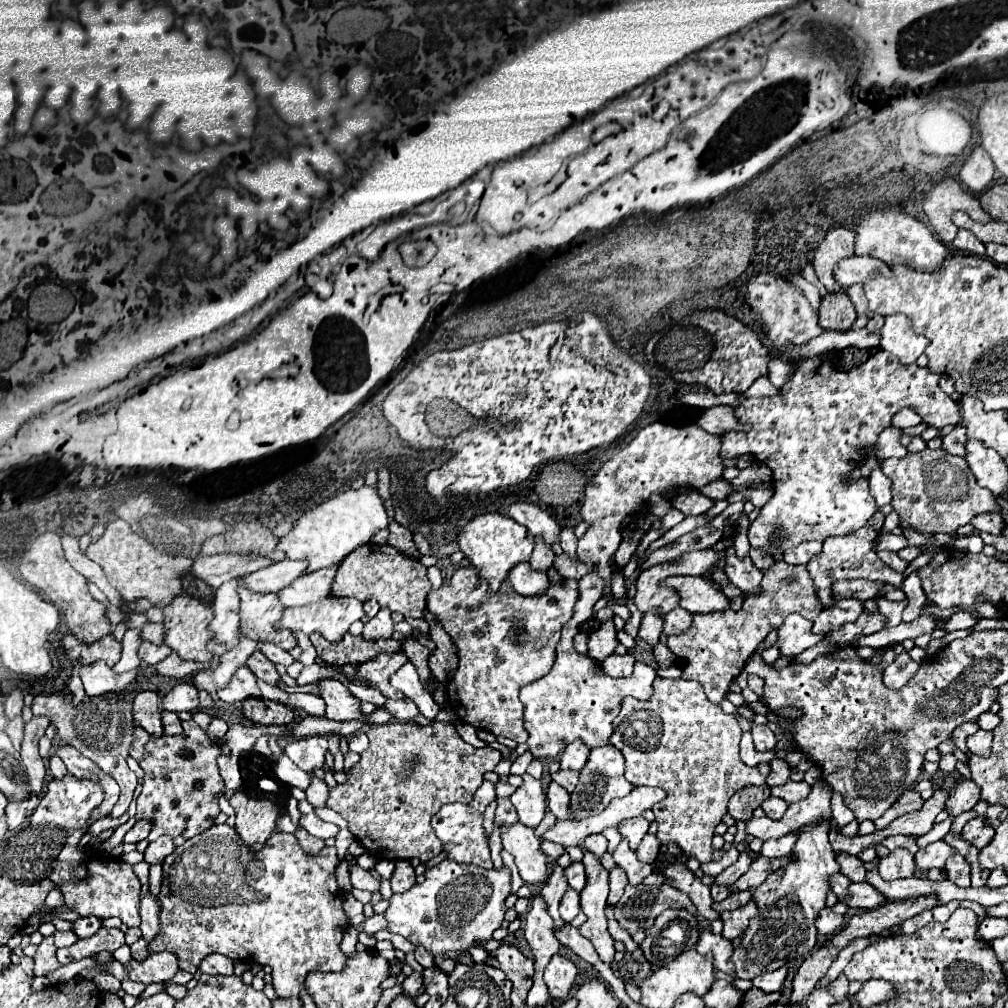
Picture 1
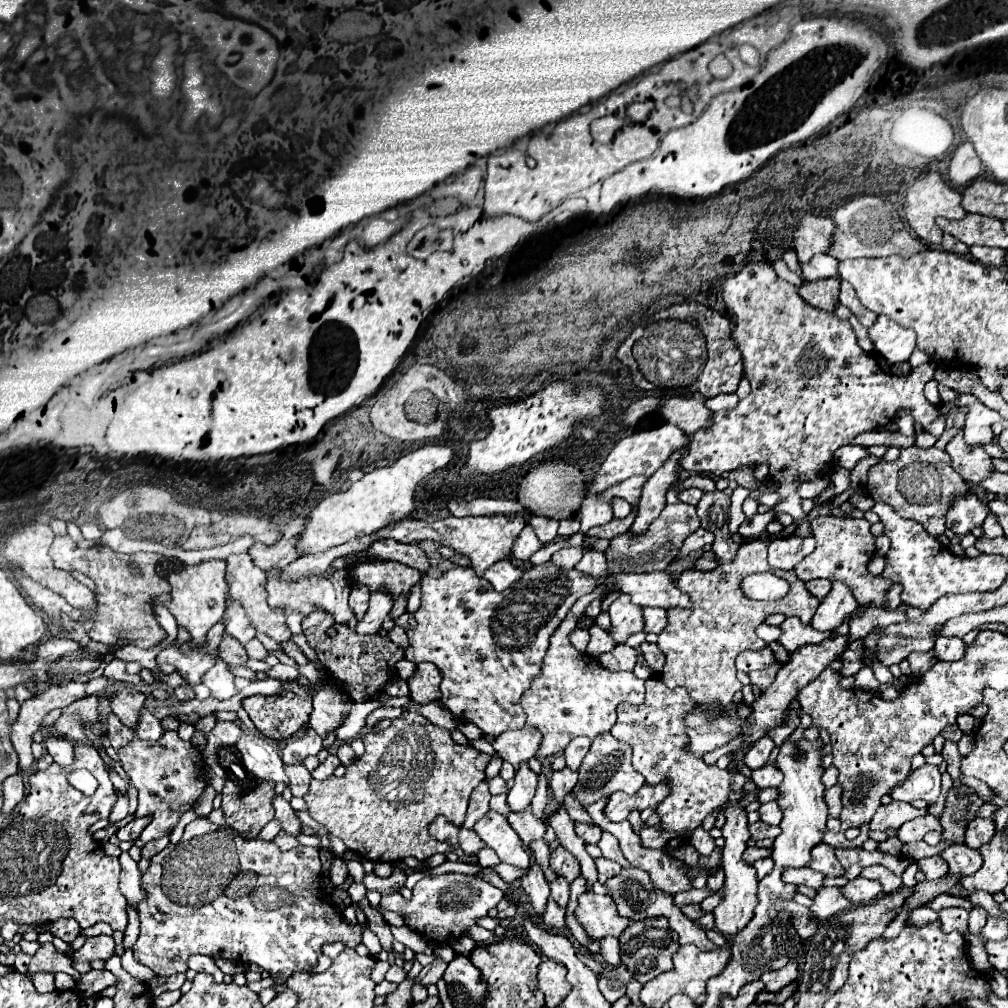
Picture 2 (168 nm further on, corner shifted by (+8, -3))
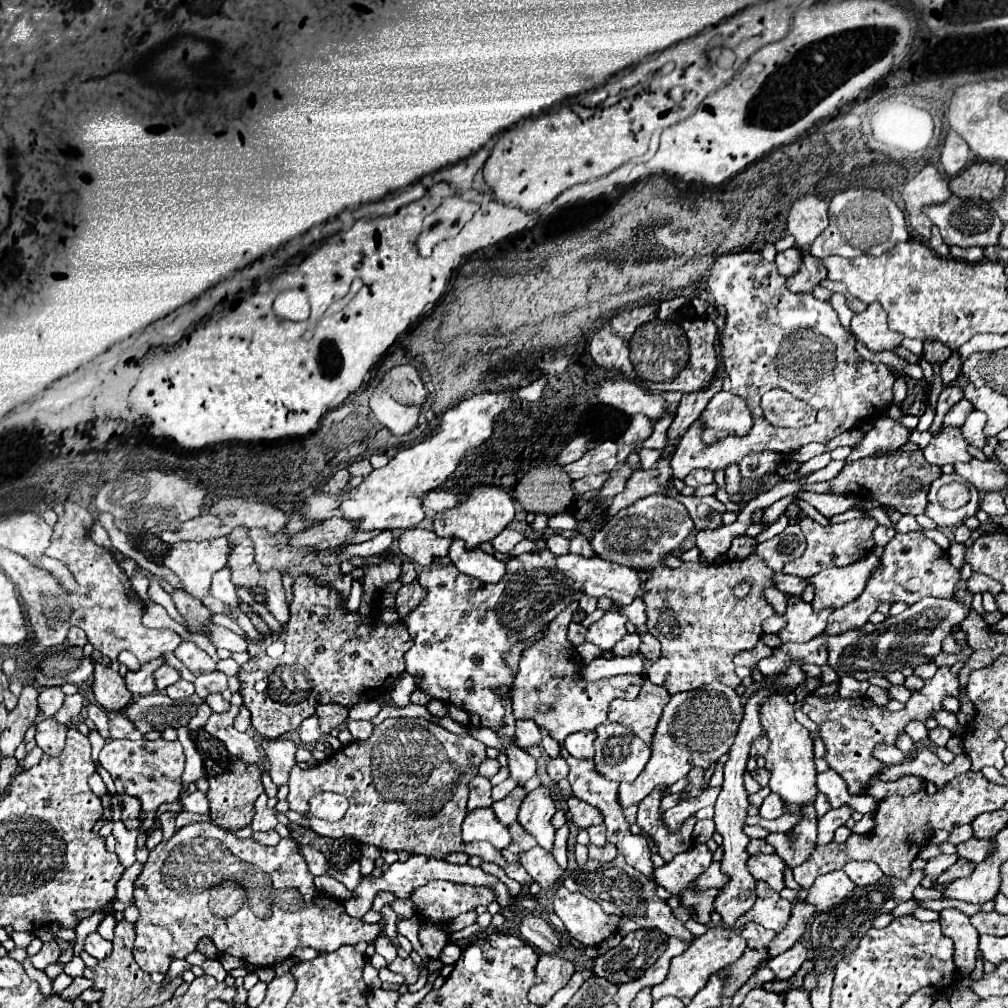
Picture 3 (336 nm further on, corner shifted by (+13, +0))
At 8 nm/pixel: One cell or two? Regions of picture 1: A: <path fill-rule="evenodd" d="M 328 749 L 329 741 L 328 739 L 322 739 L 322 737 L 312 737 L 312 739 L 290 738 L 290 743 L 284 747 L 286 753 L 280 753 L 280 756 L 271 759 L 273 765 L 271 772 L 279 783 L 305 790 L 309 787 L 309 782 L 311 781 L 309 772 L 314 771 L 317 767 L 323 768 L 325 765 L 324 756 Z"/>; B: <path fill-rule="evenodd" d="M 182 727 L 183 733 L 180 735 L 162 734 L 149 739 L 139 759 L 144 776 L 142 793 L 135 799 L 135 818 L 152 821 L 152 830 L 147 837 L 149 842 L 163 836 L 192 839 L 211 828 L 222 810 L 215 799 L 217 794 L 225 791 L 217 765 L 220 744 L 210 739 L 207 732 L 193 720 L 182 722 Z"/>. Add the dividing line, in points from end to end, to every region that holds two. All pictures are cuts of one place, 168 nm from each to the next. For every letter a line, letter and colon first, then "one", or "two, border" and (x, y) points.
A: two, border (286, 753), (294, 763), (308, 772)
B: one

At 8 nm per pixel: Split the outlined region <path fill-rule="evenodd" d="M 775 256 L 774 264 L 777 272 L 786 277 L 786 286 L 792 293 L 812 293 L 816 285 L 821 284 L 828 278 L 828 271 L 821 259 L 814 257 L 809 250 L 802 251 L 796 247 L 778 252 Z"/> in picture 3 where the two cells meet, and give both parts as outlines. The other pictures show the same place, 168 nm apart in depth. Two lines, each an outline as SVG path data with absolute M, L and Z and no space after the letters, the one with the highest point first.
M796 247L778 252L775 256L774 264L777 272L788 278L802 266L802 250Z
M809 250L802 251L802 266L786 278L786 286L792 293L812 293L816 285L821 284L824 279L828 278L828 271L821 259L814 257L809 253Z

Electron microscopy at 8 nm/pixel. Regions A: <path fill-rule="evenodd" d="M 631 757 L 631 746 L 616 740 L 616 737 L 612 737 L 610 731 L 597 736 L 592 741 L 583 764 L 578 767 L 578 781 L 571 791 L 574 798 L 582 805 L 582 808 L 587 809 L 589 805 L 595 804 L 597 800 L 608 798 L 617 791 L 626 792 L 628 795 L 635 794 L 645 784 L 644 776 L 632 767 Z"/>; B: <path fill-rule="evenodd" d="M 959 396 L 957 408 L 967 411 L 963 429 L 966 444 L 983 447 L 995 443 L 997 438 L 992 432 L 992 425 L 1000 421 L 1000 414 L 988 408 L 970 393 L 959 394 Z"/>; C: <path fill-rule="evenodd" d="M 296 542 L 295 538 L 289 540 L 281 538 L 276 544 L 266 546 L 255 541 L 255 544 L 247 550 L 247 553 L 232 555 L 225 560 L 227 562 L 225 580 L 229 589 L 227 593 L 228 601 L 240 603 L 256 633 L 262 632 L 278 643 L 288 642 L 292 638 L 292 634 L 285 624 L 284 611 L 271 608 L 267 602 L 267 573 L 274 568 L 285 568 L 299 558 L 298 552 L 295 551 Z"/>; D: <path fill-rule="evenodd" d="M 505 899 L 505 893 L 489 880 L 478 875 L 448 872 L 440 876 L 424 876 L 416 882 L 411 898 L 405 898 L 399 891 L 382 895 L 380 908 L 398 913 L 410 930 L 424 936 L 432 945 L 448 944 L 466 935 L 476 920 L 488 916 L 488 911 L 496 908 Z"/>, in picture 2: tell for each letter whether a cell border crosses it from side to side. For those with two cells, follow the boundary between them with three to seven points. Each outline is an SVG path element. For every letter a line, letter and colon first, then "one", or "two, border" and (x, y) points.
A: one
B: one
C: two, border (247, 552), (251, 560), (266, 573)
D: one

